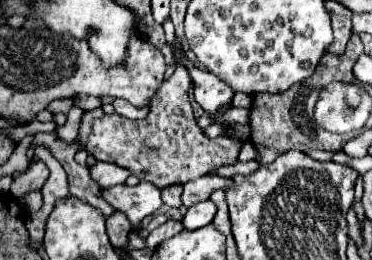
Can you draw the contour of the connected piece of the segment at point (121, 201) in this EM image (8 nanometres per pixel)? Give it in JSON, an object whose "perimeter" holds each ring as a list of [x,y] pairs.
{"perimeter":[[[144,181],[136,187],[130,187],[130,185],[108,187],[108,189],[102,189],[102,195],[116,211],[124,213],[130,219],[134,231],[140,231],[142,219],[146,215],[152,215],[154,211],[160,209],[160,205],[163,205],[160,189]]]}

